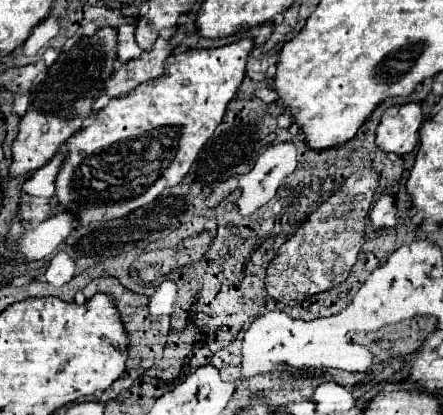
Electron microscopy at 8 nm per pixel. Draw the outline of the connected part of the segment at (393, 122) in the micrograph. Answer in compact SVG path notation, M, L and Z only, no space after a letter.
M419 103L391 105L385 109L377 127L377 145L383 151L397 155L411 153L419 141L423 113Z

